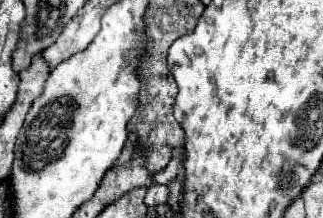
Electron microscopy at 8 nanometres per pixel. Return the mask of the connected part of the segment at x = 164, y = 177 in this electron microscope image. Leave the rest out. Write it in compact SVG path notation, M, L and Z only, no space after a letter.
M184 153L178 158L173 158L168 163L166 168L160 172L157 172L153 176L154 183L167 185L171 180L176 178L182 168L182 163L184 161Z

